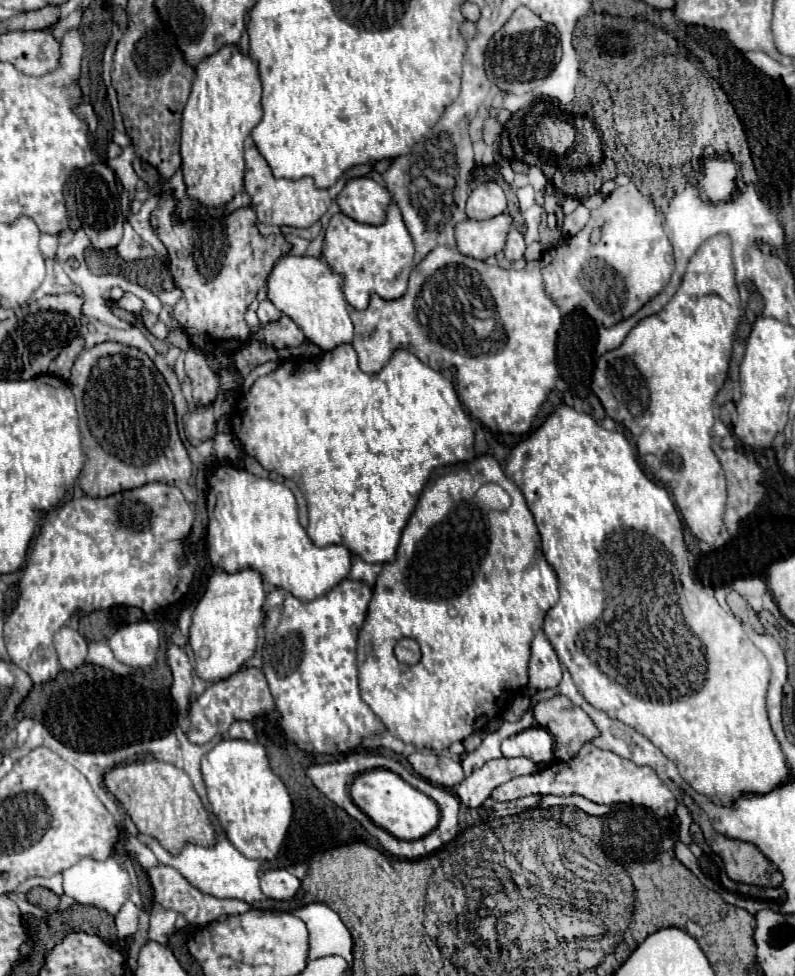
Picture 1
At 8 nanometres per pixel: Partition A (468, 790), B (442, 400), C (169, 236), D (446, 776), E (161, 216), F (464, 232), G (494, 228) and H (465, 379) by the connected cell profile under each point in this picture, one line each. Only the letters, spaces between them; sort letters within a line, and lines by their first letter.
A
B
C E
D
F G
H

